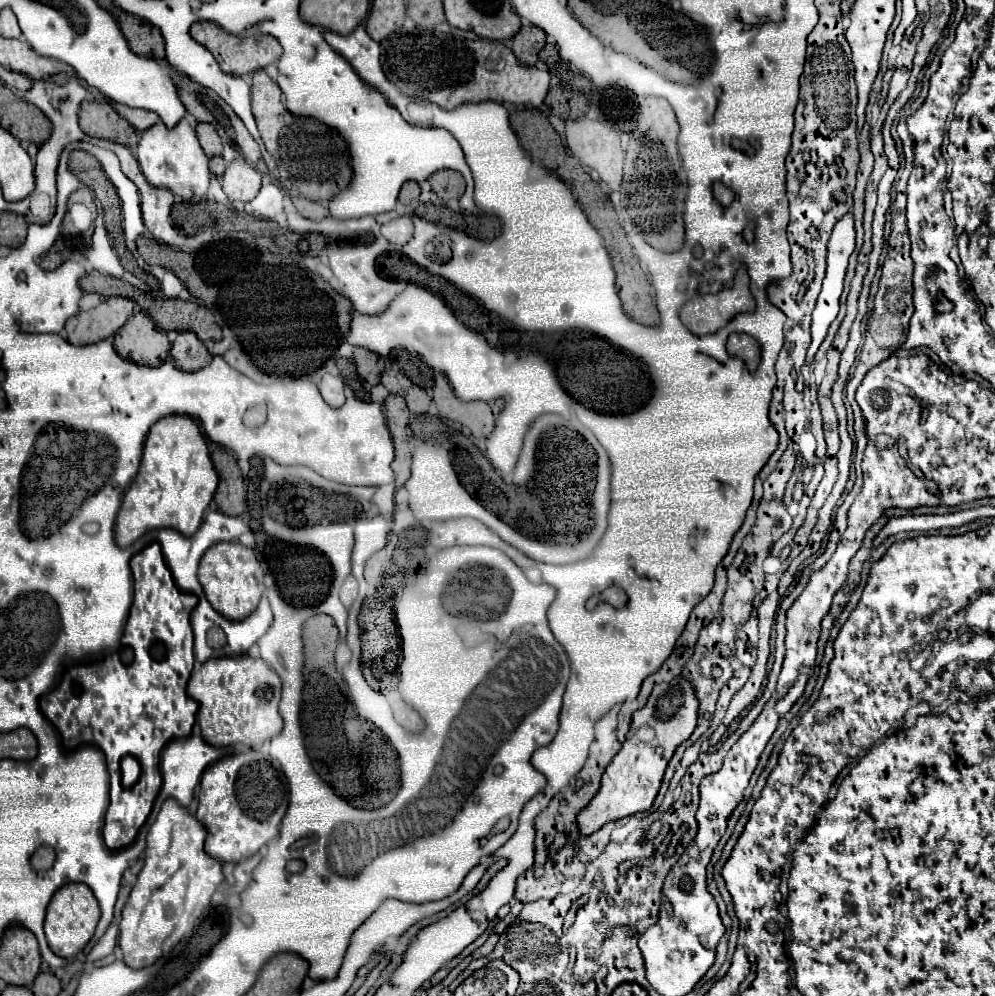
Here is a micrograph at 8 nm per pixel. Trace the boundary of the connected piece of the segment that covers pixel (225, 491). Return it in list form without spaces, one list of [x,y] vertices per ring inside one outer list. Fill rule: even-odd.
[[[216,448],[212,452],[214,468],[220,476],[214,502],[220,512],[228,516],[240,516],[244,512],[244,480],[236,458],[226,448]]]

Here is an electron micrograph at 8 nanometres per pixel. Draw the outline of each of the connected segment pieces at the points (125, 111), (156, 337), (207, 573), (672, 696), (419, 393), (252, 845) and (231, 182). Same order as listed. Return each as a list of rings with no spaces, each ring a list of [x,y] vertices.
[[[112,102],[112,106],[118,110],[120,116],[124,116],[136,130],[146,130],[150,128],[152,124],[156,124],[160,118],[158,114],[150,112],[150,110],[138,110],[138,108],[130,108],[130,106],[124,106],[124,104],[116,104]]]
[[[146,312],[134,314],[118,330],[114,346],[122,358],[146,366],[160,366],[166,362],[172,348],[168,334],[162,332]]]
[[[236,540],[218,542],[210,546],[204,552],[198,568],[198,580],[204,588],[208,602],[214,606],[216,612],[220,612],[228,620],[242,620],[258,606],[258,600],[264,592],[262,578],[264,578],[264,572],[254,550]]]
[[[680,676],[668,684],[662,682],[654,686],[648,704],[642,710],[634,712],[630,732],[626,734],[626,742],[608,764],[598,794],[578,814],[580,836],[590,836],[608,822],[616,822],[620,818],[652,808],[674,750],[684,740],[688,740],[696,728],[696,714],[698,700],[688,680]]]
[[[412,386],[408,392],[406,392],[406,404],[408,408],[414,412],[414,414],[424,414],[428,412],[428,406],[430,406],[430,396],[420,388],[420,386]]]
[[[256,750],[224,756],[210,764],[202,776],[196,818],[206,824],[206,852],[220,862],[240,862],[254,856],[278,836],[278,826],[288,806],[288,788],[278,770]]]
[[[238,156],[228,164],[222,176],[222,188],[230,200],[248,202],[254,198],[254,194],[258,194],[260,180],[262,174],[252,164],[242,160],[242,156]]]

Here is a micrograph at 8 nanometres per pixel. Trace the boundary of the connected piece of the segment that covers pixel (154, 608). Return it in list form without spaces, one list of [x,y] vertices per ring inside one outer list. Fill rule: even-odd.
[[[158,542],[134,554],[130,566],[134,572],[134,604],[118,648],[108,656],[104,656],[102,660],[70,666],[64,672],[60,684],[50,694],[46,694],[40,702],[44,716],[58,728],[66,748],[92,744],[106,754],[108,774],[110,774],[110,806],[104,822],[104,840],[110,850],[120,850],[134,842],[140,826],[146,822],[152,810],[154,798],[162,784],[162,776],[158,770],[160,750],[170,740],[188,736],[198,712],[196,700],[192,700],[186,694],[186,682],[194,664],[194,650],[192,650],[194,636],[190,628],[190,612],[196,606],[198,598],[190,592],[182,592],[176,586]],[[124,756],[134,756],[142,768],[140,780],[128,790],[120,790],[120,760]]]

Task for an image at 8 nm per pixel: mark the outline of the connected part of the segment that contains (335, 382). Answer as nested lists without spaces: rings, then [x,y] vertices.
[[[324,374],[318,388],[320,388],[322,398],[324,398],[332,408],[338,408],[338,406],[344,404],[344,382],[342,382],[340,376]]]

